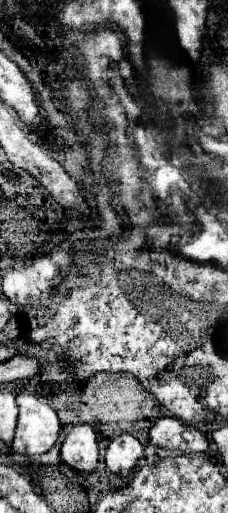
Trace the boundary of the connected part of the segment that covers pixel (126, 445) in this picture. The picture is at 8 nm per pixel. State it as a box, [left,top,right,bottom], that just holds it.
[105,433,143,477]

